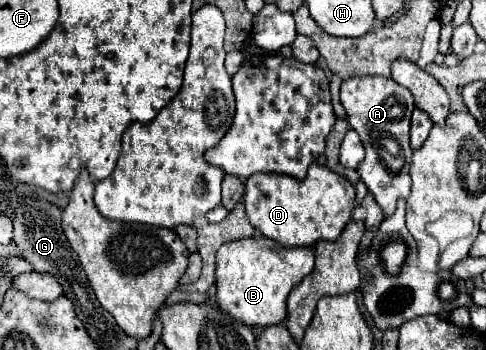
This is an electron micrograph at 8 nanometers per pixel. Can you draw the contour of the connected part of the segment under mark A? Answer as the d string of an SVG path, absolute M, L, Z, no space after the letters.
M350 76L340 86L340 102L346 108L348 124L362 138L366 158L356 168L374 200L390 218L400 198L410 196L410 116L414 110L414 98L408 88L396 84L386 76Z

